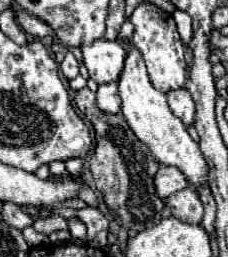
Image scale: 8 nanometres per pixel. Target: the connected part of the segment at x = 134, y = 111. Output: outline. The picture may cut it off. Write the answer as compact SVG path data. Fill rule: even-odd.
M125 44L127 50L127 58L125 58L125 68L117 80L119 84L119 96L121 96L121 114L125 116L127 124L131 126L133 134L147 144L147 148L151 150L151 154L155 154L155 158L165 164L165 166L175 166L179 168L187 180L193 186L199 186L207 180L207 162L199 150L199 144L187 134L185 124L169 110L167 106L167 96L161 90L155 90L149 76L147 76L147 68L143 64L141 52L133 46L133 44Z

